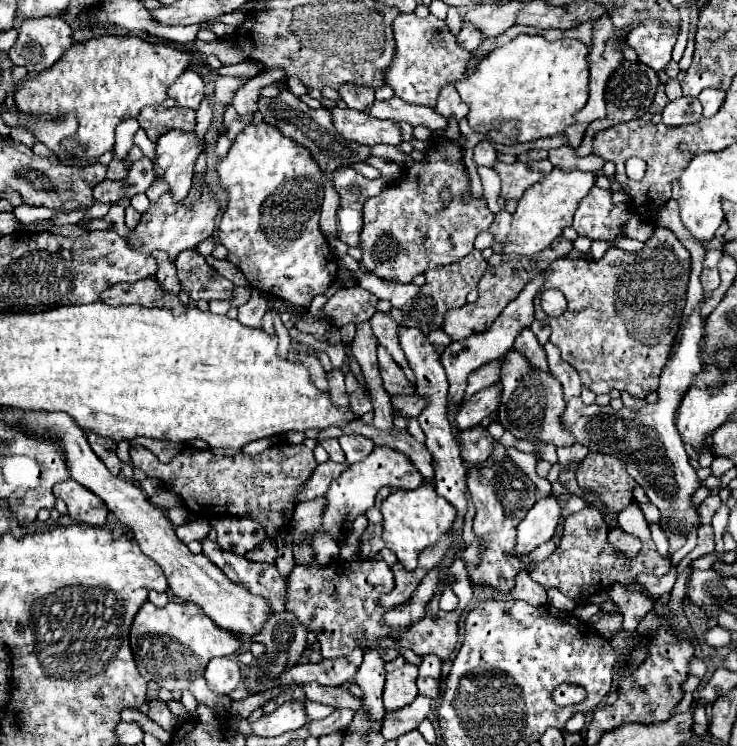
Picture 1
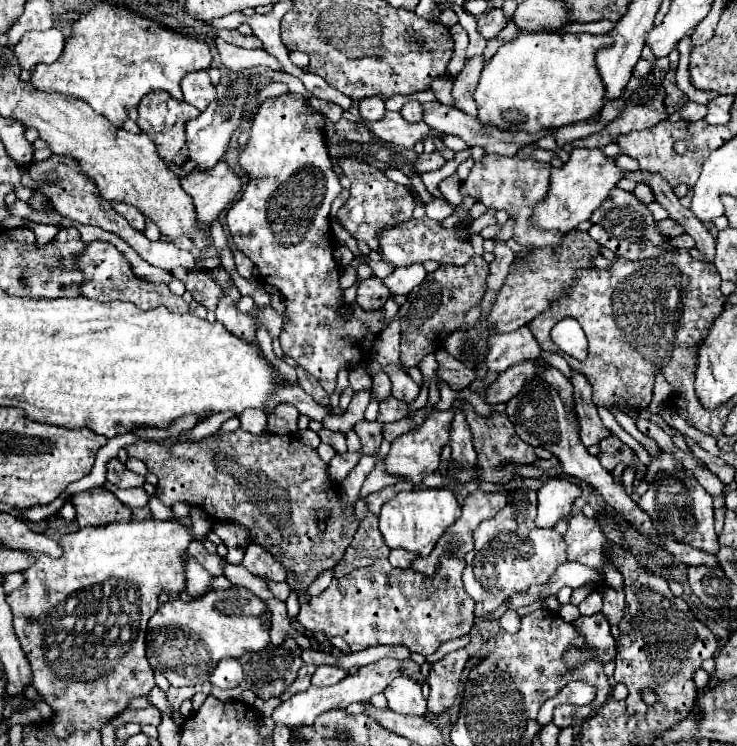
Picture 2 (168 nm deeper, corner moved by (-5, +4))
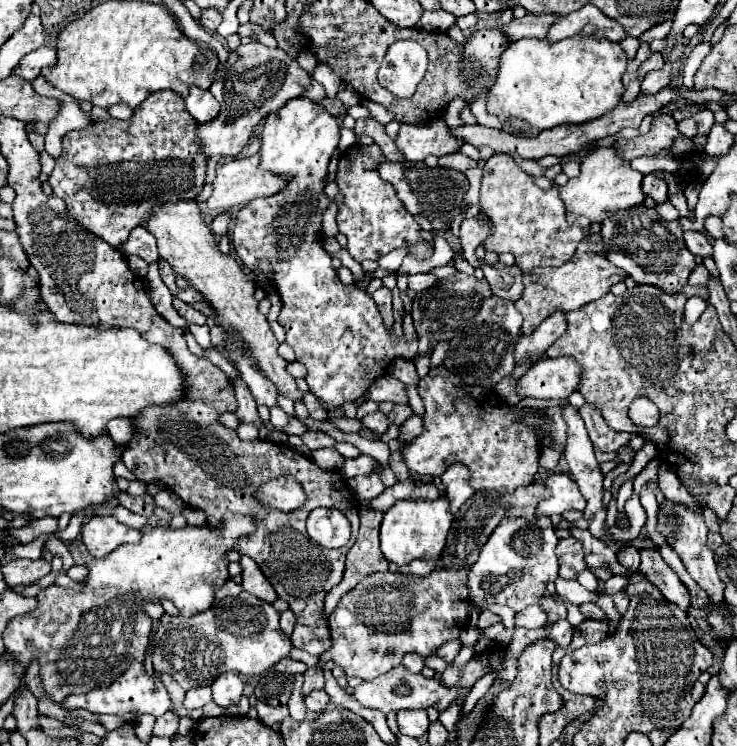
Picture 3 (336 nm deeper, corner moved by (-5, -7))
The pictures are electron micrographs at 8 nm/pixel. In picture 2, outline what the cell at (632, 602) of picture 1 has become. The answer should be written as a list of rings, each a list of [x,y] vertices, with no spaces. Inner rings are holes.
[[[604,565],[602,571],[604,571],[604,583],[606,583],[608,587],[616,587],[616,589],[624,587],[622,575],[620,575],[620,571],[618,571],[614,565]]]

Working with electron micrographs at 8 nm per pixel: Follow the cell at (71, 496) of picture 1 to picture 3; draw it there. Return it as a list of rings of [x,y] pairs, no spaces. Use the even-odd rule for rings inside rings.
[[[92,516],[82,524],[82,542],[86,544],[88,552],[98,558],[112,552],[118,544],[138,542],[140,536],[140,530],[128,528],[126,524],[120,524],[108,516]]]

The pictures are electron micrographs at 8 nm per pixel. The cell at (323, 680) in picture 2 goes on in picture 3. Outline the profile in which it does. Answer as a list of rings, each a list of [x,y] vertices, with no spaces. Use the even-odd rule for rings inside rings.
[[[314,690],[306,696],[304,702],[308,710],[324,710],[330,704],[330,696],[326,694],[326,690]]]

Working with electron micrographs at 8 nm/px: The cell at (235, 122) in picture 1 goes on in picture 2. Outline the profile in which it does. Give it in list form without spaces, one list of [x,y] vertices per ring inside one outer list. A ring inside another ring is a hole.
[[[270,83],[268,87],[264,87],[264,89],[258,93],[258,101],[264,101],[264,99],[279,97],[283,94],[286,94],[286,85],[284,83]]]

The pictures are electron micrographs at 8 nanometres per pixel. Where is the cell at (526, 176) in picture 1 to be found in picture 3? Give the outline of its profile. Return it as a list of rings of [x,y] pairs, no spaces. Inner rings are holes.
[[[492,156],[486,160],[480,186],[480,210],[494,222],[494,234],[486,238],[484,248],[514,254],[516,266],[524,272],[536,266],[562,266],[568,262],[578,242],[588,234],[590,228],[586,218],[566,224],[564,204],[558,196],[558,188],[538,188],[534,178],[526,174],[512,156]]]

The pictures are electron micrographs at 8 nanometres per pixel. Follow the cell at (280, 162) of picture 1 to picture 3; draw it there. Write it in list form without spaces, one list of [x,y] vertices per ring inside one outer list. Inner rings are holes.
[[[308,98],[288,100],[288,104],[272,112],[266,118],[264,130],[262,130],[262,140],[260,140],[262,146],[258,152],[260,168],[274,174],[290,176],[290,180],[278,194],[264,200],[252,200],[244,208],[240,208],[234,220],[234,230],[232,230],[234,250],[248,270],[258,270],[262,260],[268,260],[272,264],[272,282],[284,304],[280,310],[278,322],[286,330],[286,344],[294,350],[296,362],[306,366],[308,370],[306,382],[310,386],[310,392],[316,394],[328,406],[328,410],[342,406],[344,400],[354,402],[360,396],[364,396],[368,386],[378,376],[386,374],[394,358],[403,357],[413,360],[418,352],[418,337],[407,341],[402,336],[400,340],[400,328],[396,326],[386,328],[370,294],[358,290],[356,286],[344,286],[336,270],[332,268],[332,258],[322,248],[322,242],[320,242],[322,216],[332,202],[324,194],[324,186],[328,176],[328,162],[338,146],[338,138],[340,134],[338,134],[336,118]]]

